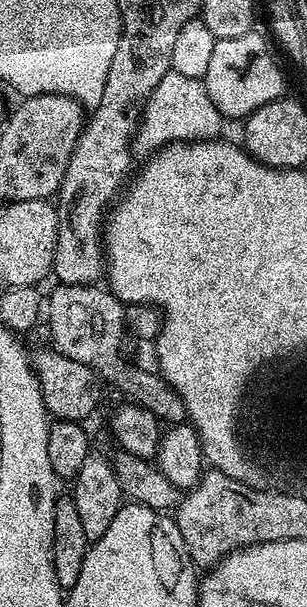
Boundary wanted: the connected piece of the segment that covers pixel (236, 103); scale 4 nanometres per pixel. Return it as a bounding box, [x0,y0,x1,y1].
[202,29,284,120]

